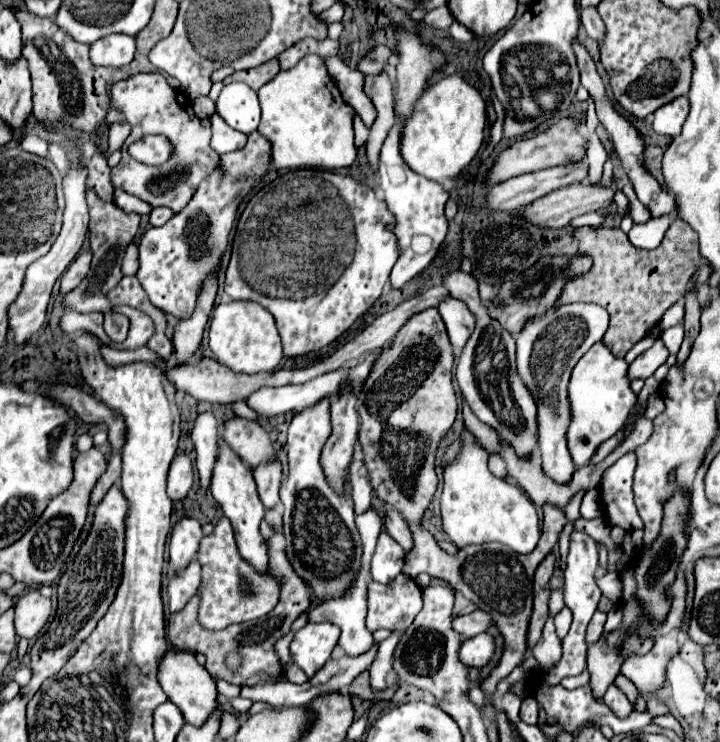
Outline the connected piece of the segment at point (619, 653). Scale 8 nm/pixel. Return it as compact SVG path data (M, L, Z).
M614 631L614 633L610 633L610 635L602 635L598 643L594 643L594 645L588 647L588 671L590 671L590 675L592 675L590 687L592 687L594 699L602 699L602 697L604 697L604 691L614 683L614 679L616 679L618 673L620 673L622 661L624 661L630 653L650 651L652 643L640 643L640 641L636 639L636 635L632 637L630 633L632 633L632 631Z

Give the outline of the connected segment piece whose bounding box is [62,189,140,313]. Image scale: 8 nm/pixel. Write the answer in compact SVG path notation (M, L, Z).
M88 189L88 209L90 209L90 227L88 227L88 237L90 237L90 249L92 249L92 267L86 275L86 279L72 291L68 291L62 297L62 307L64 309L74 309L78 313L88 313L94 311L94 305L100 305L102 313L108 313L112 303L108 301L108 291L112 291L120 279L120 259L124 257L124 247L134 239L140 223L140 215L136 213L124 213L116 203L104 203L92 189Z

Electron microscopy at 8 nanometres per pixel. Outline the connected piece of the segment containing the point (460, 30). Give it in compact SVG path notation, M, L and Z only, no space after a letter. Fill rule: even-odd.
M457 21L450 26L449 34L454 40L462 43L469 42L474 38L474 34Z

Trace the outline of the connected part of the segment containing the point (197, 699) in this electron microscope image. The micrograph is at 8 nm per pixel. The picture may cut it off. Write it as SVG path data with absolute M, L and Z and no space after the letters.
M166 651L158 659L158 683L162 691L168 695L168 699L180 707L180 711L184 713L184 719L192 725L204 723L208 711L216 709L216 683L188 651Z

